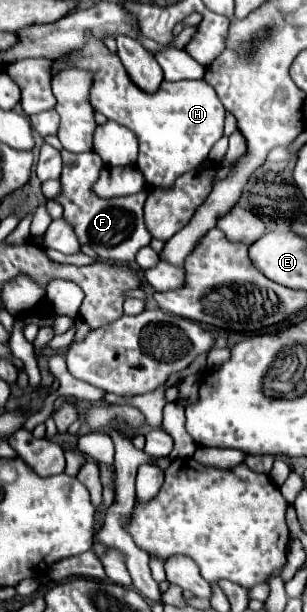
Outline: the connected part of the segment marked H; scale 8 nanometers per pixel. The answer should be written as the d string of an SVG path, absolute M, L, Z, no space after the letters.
M89 39L89 45L83 51L71 53L69 57L73 61L67 65L53 63L51 73L57 75L61 69L69 67L81 67L95 73L91 87L91 105L109 121L121 123L137 135L137 169L145 175L149 187L173 187L181 173L199 167L207 159L209 149L223 137L225 107L213 87L209 87L209 83L205 83L203 79L177 83L163 81L157 93L147 95L145 91L135 87L133 81L129 81L119 57L115 53L109 53L107 47L97 39Z

